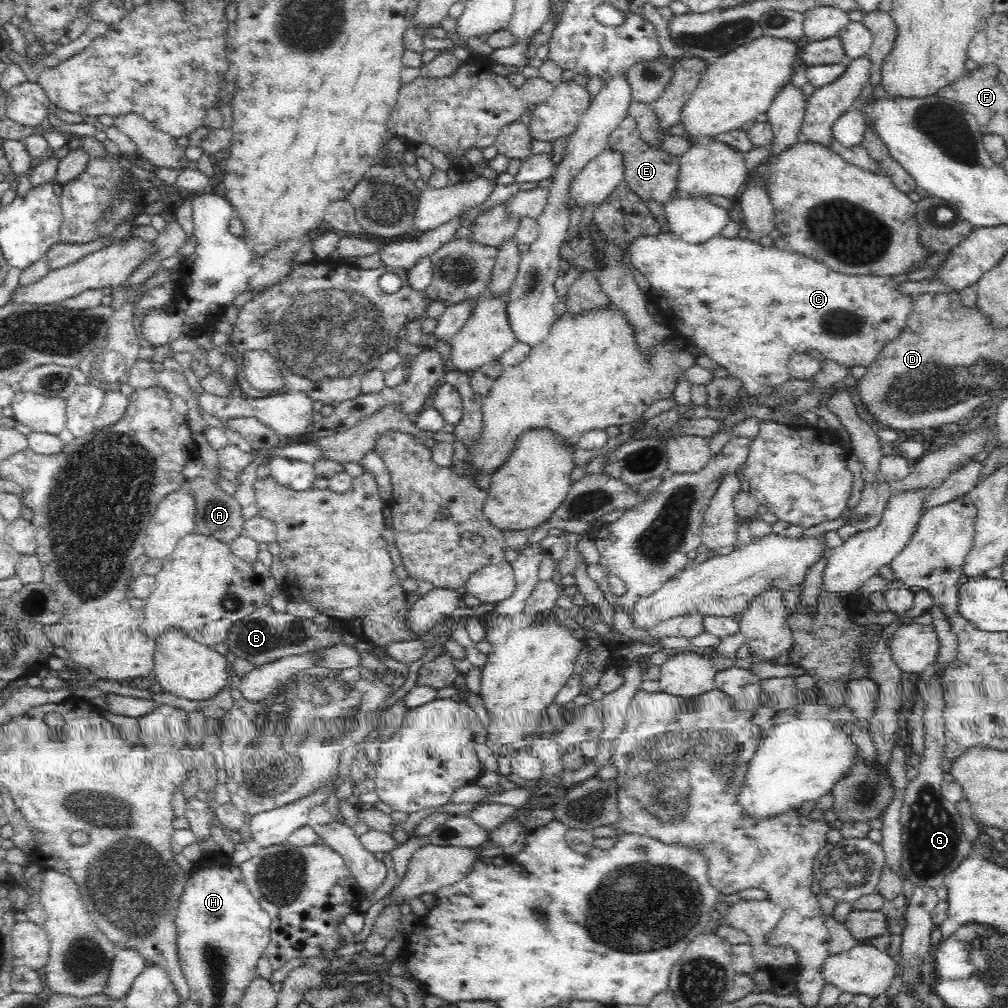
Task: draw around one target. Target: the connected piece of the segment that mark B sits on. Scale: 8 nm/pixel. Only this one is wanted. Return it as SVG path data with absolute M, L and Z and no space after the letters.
M263 606L254 610L252 614L238 620L230 629L228 639L224 645L228 652L237 658L248 661L254 667L265 666L270 662L280 660L286 656L306 654L316 648L326 648L341 642L342 636L338 632L338 622L333 621L332 627L319 630L313 620L297 618L290 614L279 614L271 607Z

